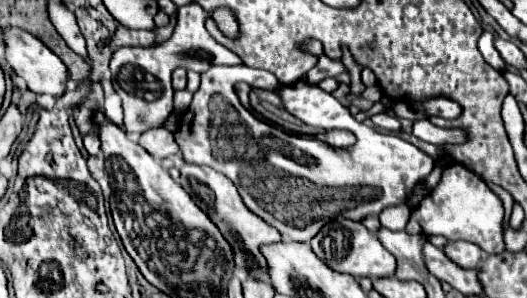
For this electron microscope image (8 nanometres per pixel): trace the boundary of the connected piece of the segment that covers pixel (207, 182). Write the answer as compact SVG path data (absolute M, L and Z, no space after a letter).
M180 157L176 159L176 165L180 169L180 185L184 187L184 191L220 227L222 235L230 241L234 255L236 255L234 257L236 267L246 267L252 277L258 277L258 281L270 281L266 277L266 259L260 253L260 245L270 243L270 241L282 241L282 235L276 229L272 229L270 225L266 225L258 215L250 213L250 209L246 209L246 205L242 205L242 199L238 197L236 187L222 173L208 169L208 167L186 163Z

